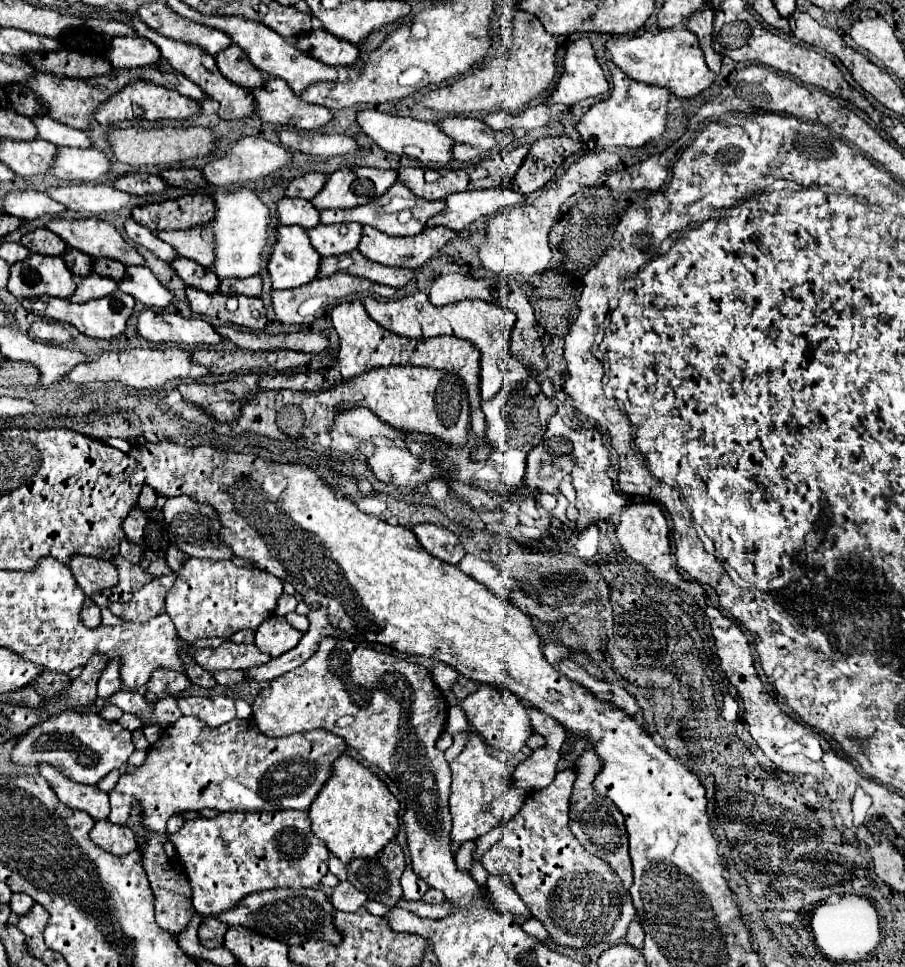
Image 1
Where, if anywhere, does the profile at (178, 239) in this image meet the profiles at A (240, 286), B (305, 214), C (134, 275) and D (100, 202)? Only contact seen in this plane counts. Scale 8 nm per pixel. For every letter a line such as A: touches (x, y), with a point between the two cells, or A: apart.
A: apart
B: apart
C: apart
D: apart

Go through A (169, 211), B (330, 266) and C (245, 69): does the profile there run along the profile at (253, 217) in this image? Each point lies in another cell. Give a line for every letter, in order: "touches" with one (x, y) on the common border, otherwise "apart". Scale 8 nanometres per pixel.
A: touches (215, 208)
B: apart
C: apart

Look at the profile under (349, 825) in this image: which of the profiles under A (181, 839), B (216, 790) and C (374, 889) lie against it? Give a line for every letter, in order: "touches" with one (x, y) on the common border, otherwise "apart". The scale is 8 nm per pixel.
A: touches (316, 835)
B: touches (326, 779)
C: touches (360, 857)

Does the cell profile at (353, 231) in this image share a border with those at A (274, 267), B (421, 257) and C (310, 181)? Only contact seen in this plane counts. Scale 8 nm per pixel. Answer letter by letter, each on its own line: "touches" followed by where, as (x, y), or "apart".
A: touches (312, 245)
B: touches (360, 238)
C: apart

